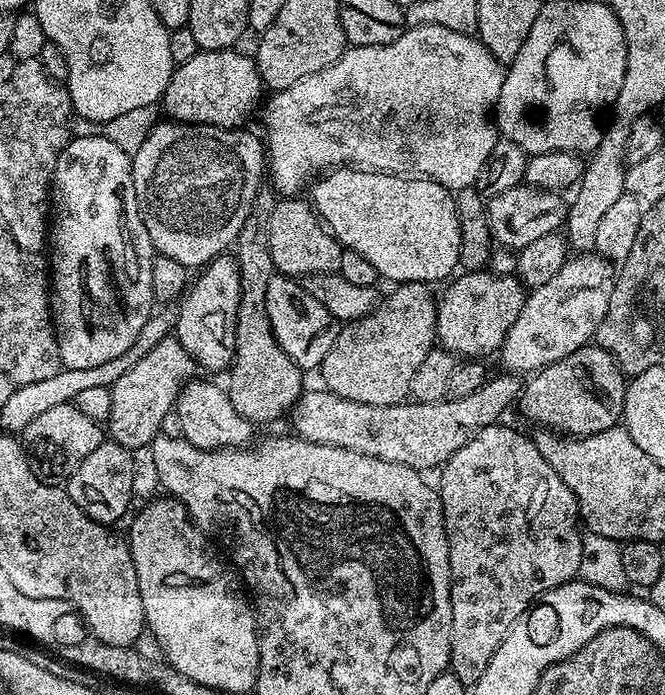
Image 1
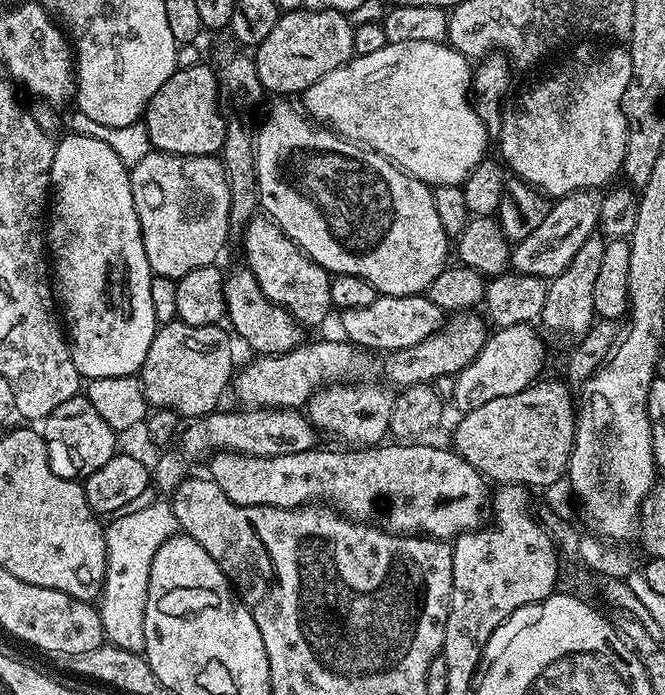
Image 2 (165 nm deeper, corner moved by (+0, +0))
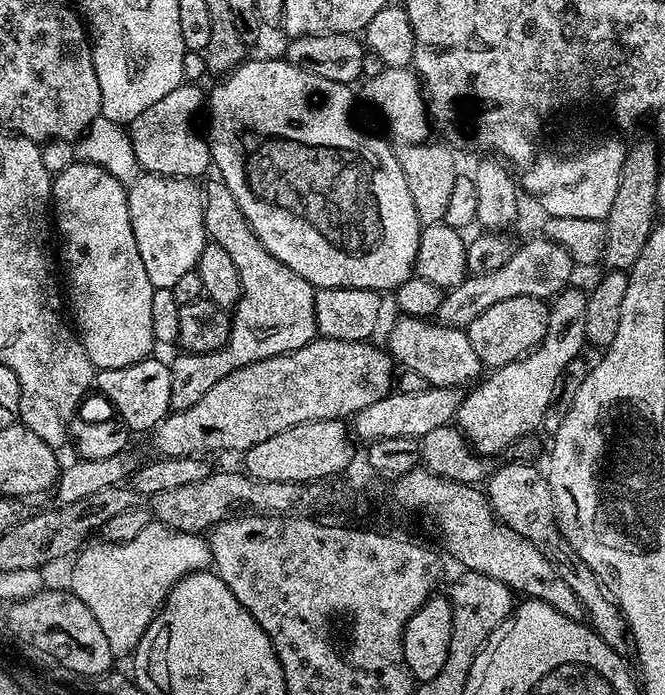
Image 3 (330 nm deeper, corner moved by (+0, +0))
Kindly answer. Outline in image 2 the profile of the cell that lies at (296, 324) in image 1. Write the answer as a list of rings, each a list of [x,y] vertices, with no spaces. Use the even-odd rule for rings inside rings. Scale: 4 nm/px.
[[[247,266],[239,267],[232,273],[229,271],[224,278],[226,320],[231,331],[237,337],[240,335],[253,348],[253,353],[261,356],[277,356],[294,350],[305,339],[305,329],[293,316],[260,293],[258,282]]]

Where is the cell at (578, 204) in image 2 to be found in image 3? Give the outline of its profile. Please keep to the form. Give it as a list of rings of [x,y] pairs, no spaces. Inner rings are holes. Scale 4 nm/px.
[[[539,238],[540,240],[528,240],[524,245],[517,247],[512,257],[498,270],[485,272],[479,275],[467,275],[458,286],[447,289],[442,298],[442,306],[438,306],[435,319],[447,328],[462,328],[467,330],[470,322],[474,322],[482,312],[486,312],[490,306],[502,302],[506,298],[526,295],[553,299],[557,293],[569,287],[574,271],[574,265],[570,254],[562,246],[558,246],[552,240]]]

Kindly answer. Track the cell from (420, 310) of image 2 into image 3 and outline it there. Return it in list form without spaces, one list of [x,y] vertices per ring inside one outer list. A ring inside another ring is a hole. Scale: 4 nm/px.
[[[401,315],[399,319],[389,330],[386,343],[387,351],[397,365],[404,364],[400,366],[407,371],[422,374],[422,378],[426,378],[426,382],[433,388],[459,389],[460,384],[471,385],[481,379],[482,363],[474,352],[474,346],[470,346],[465,329],[447,328],[445,324],[419,316]]]

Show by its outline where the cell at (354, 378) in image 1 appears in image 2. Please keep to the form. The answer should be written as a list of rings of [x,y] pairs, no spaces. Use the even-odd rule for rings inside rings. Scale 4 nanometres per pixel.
[[[341,382],[317,388],[306,405],[306,415],[313,428],[345,440],[348,443],[345,445],[353,449],[379,445],[389,435],[390,410],[394,410],[396,397],[391,387],[368,383],[372,382]]]

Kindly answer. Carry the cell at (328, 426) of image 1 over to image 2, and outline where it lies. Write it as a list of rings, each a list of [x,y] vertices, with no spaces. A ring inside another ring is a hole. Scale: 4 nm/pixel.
[[[250,408],[240,412],[217,410],[208,416],[195,417],[179,433],[179,447],[189,457],[211,457],[217,452],[237,452],[247,456],[274,458],[286,454],[298,454],[317,447],[317,429],[303,411],[295,408]]]

